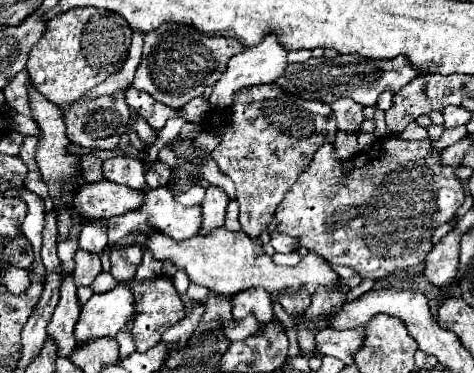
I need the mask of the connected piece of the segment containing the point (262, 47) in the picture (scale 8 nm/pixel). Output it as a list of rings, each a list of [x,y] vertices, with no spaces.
[[[265,34],[265,38],[257,44],[257,46],[243,46],[241,52],[237,52],[235,56],[229,58],[227,62],[227,70],[221,74],[219,82],[215,84],[215,90],[209,98],[211,108],[213,110],[223,110],[233,102],[233,94],[239,88],[245,86],[253,86],[253,84],[267,84],[267,82],[275,82],[283,70],[287,68],[287,50],[281,46],[277,34]]]

